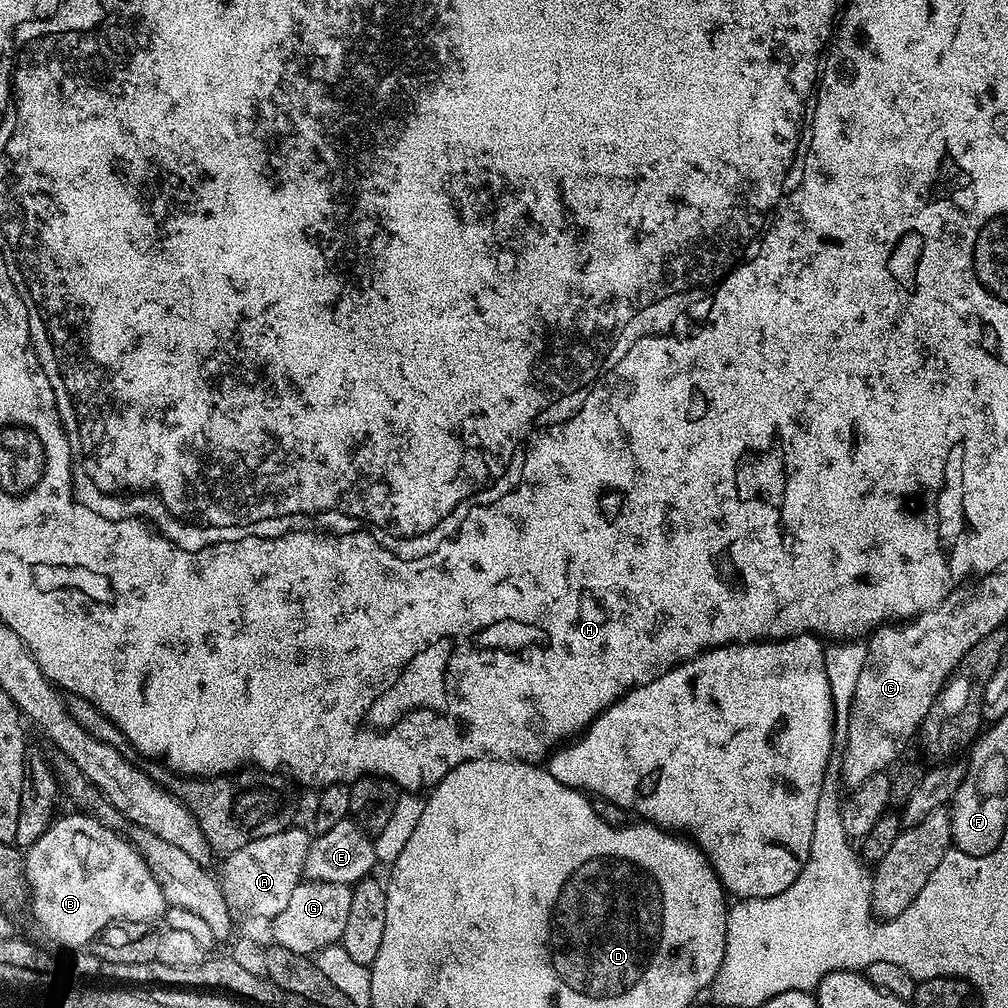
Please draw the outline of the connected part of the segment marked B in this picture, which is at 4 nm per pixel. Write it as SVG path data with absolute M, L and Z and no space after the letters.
M73 810L69 816L57 815L53 819L52 825L38 837L33 844L27 845L26 851L23 853L24 874L28 883L28 891L30 893L30 909L32 908L32 916L36 919L36 924L53 940L56 944L61 944L69 950L83 949L85 946L91 945L92 939L106 926L115 924L117 920L150 920L159 921L166 911L166 903L163 898L162 890L159 888L158 882L151 873L150 866L143 860L142 854L138 848L132 844L127 835L119 836L115 827L108 827L102 821L96 819L92 814L84 810Z

